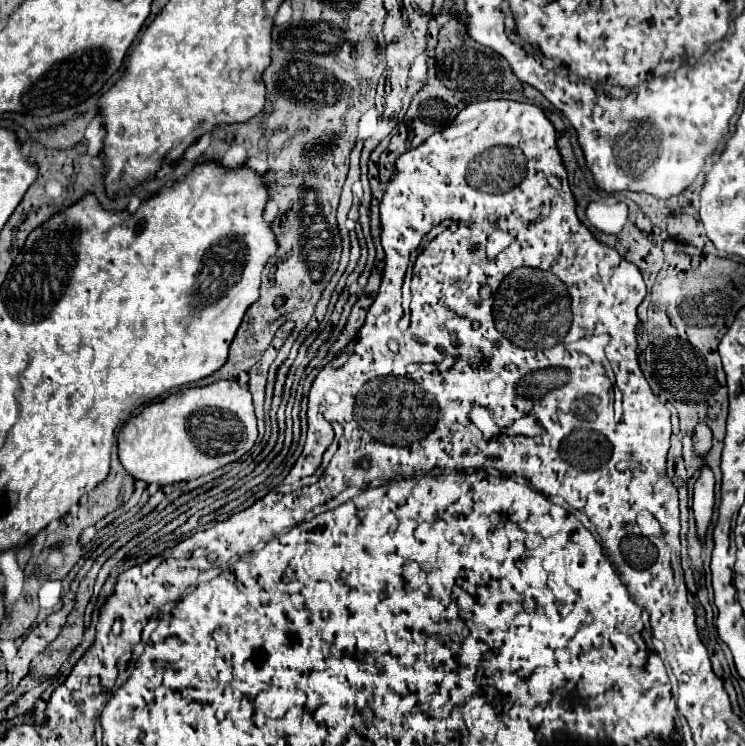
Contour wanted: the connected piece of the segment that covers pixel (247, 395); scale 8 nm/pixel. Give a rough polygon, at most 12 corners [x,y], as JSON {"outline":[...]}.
{"outline":[[237,380],[181,388],[119,430],[135,480],[237,462],[257,438]]}

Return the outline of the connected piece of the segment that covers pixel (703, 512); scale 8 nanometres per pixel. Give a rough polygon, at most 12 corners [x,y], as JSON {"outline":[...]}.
{"outline":[[703,468],[693,510],[701,542],[713,514],[715,478]]}

